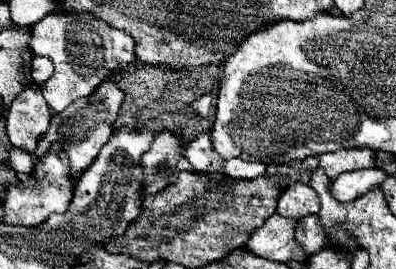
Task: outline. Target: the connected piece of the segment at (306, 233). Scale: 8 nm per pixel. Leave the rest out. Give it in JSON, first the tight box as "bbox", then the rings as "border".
{"bbox":[297,217,323,253],"border":[[[317,217],[301,219],[301,227],[297,229],[297,241],[307,253],[319,253],[323,249],[323,233],[319,229]]]}

